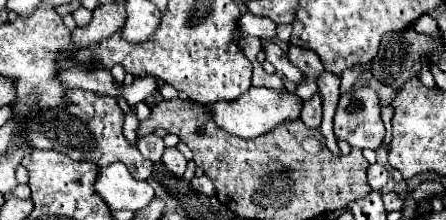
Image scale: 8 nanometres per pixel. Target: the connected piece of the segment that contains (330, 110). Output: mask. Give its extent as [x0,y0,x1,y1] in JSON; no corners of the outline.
[317,72,341,156]

